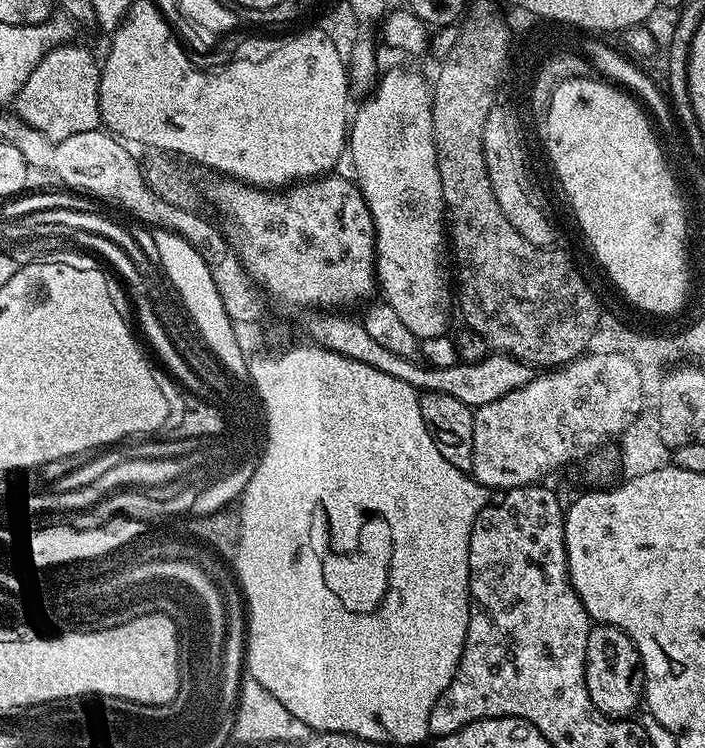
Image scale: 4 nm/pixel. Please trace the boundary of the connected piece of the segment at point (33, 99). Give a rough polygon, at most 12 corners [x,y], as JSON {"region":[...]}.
{"region":[[69,42],[14,101],[56,143],[100,124],[100,66]]}

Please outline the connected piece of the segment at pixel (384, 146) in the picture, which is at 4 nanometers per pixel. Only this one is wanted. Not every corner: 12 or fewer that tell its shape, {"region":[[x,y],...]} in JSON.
{"region":[[379,77],[350,120],[376,279],[417,340],[454,284],[432,88]]}

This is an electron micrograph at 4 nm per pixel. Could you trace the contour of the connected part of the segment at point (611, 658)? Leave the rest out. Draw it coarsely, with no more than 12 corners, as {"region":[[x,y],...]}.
{"region":[[593,623],[584,681],[612,720],[641,707],[644,669],[621,628]]}

